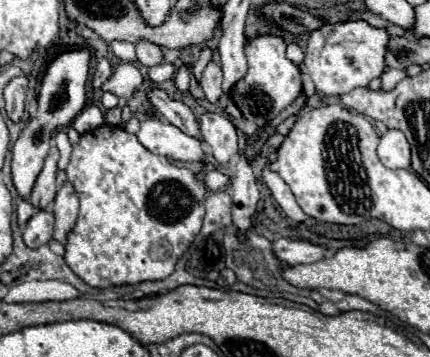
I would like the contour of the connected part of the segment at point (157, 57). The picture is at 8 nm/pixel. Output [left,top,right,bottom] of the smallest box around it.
[136,41,162,67]

